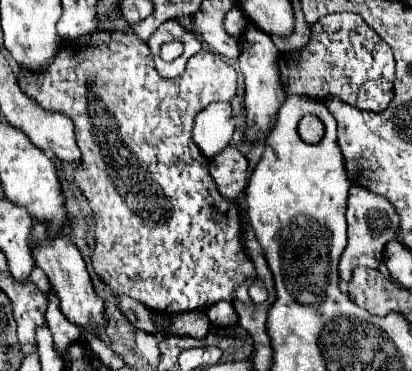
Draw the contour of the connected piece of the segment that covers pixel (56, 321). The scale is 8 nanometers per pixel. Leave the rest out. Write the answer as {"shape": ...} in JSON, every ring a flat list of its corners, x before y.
{"shape":[[54,291,48,293,46,325,50,327,50,331,52,331,52,335,54,335,54,349,56,349,58,353,66,351,66,347,72,345,74,341,78,341,80,335,82,335,82,329,80,329,78,325,70,323,70,321,62,315,62,311,60,311,60,307,58,307,58,297,54,295]]}

